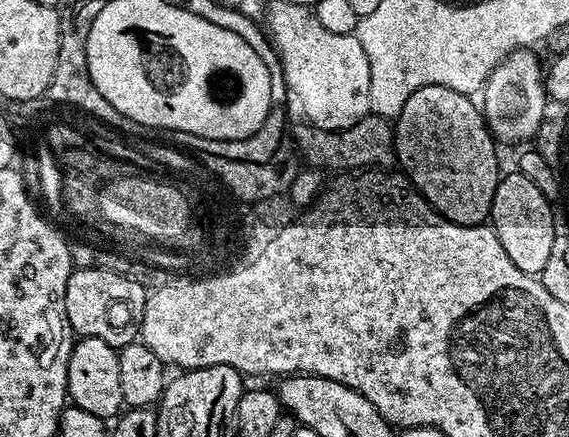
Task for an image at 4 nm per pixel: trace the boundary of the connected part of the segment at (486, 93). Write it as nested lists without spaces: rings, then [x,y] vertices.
[[[533,49],[513,50],[502,63],[488,76],[485,86],[480,91],[480,109],[486,120],[486,127],[494,135],[499,143],[502,142],[526,142],[529,143],[535,137],[544,120],[545,106],[548,95],[544,85],[544,62],[534,55]]]

